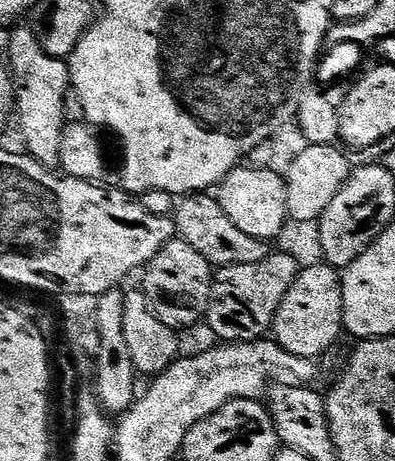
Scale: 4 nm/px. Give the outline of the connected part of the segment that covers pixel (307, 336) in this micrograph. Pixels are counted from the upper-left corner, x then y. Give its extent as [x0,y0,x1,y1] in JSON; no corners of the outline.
[272,266,345,360]

